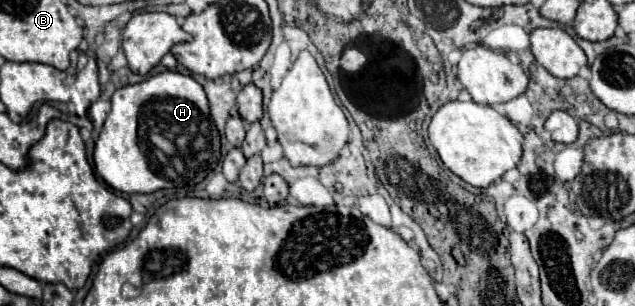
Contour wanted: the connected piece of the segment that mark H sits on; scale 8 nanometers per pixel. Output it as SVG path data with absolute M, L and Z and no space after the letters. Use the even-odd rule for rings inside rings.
M172 70L156 74L140 84L118 88L112 96L112 108L94 148L96 172L108 186L126 194L150 194L162 188L196 186L214 170L218 160L220 134L210 116L204 88L192 76L184 76ZM142 126L164 126L160 128L160 134L166 134L168 140L176 142L178 150L188 150L188 166L180 172L176 168L170 172L152 170L148 158L144 158L144 152L138 146Z

